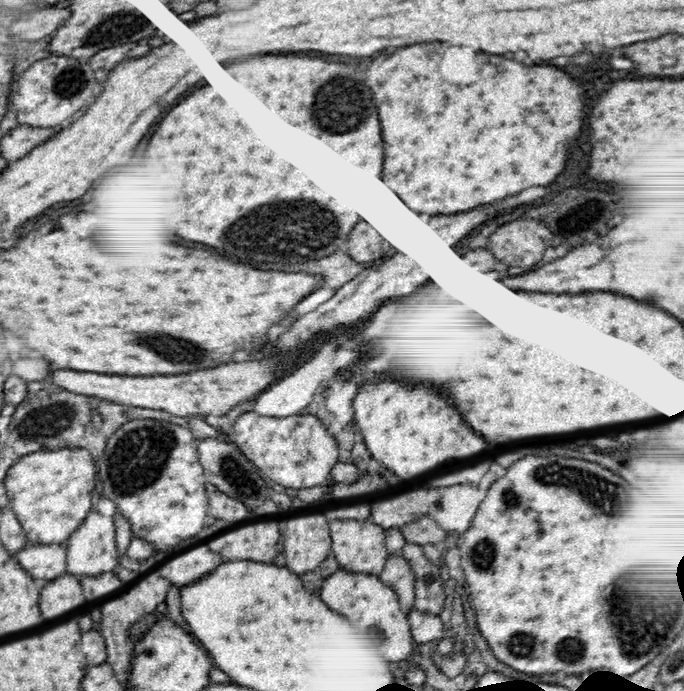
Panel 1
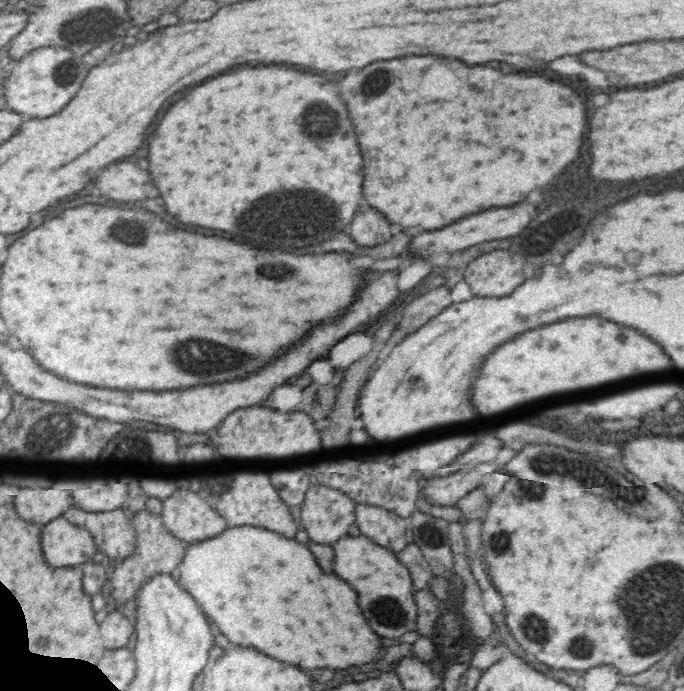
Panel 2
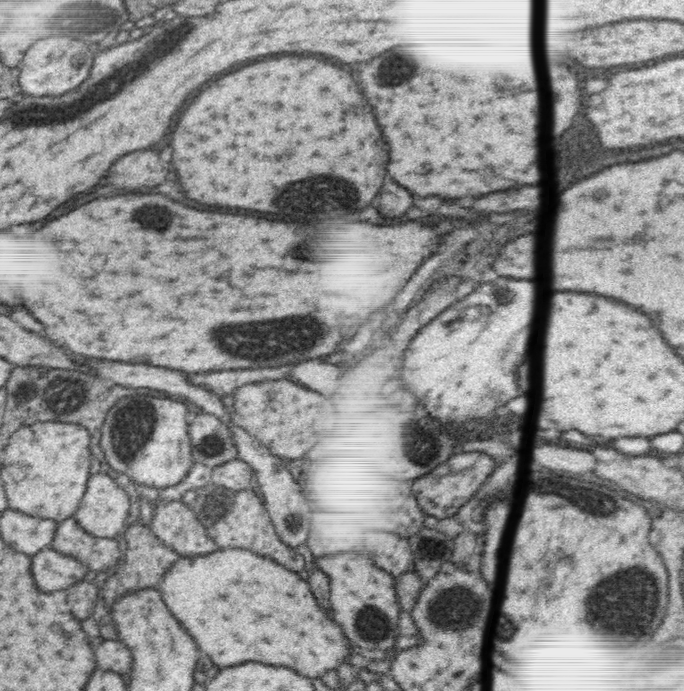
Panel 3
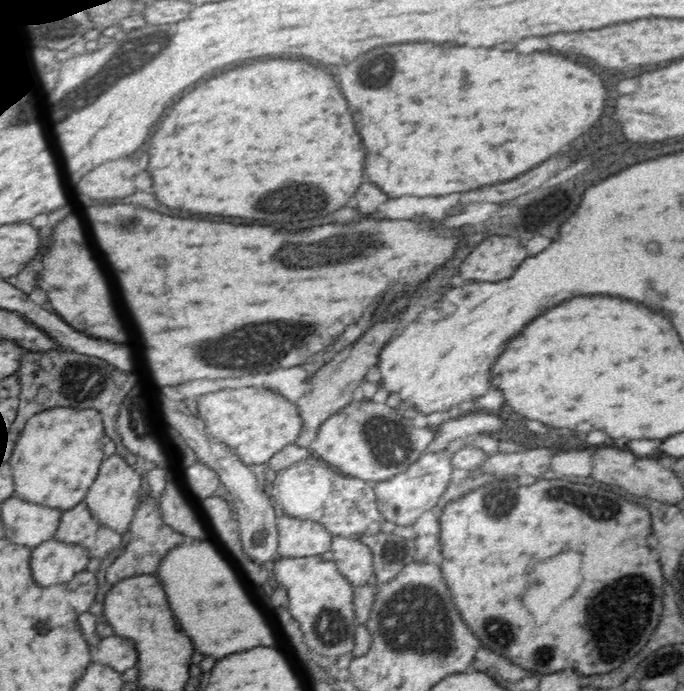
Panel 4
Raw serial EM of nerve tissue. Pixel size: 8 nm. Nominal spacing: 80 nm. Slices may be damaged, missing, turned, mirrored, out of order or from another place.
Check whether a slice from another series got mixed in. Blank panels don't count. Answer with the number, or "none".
none

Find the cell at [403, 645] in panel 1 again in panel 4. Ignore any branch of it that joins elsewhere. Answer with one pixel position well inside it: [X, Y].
[320, 600]

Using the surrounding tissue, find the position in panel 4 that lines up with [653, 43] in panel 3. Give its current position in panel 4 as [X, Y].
[669, 45]

